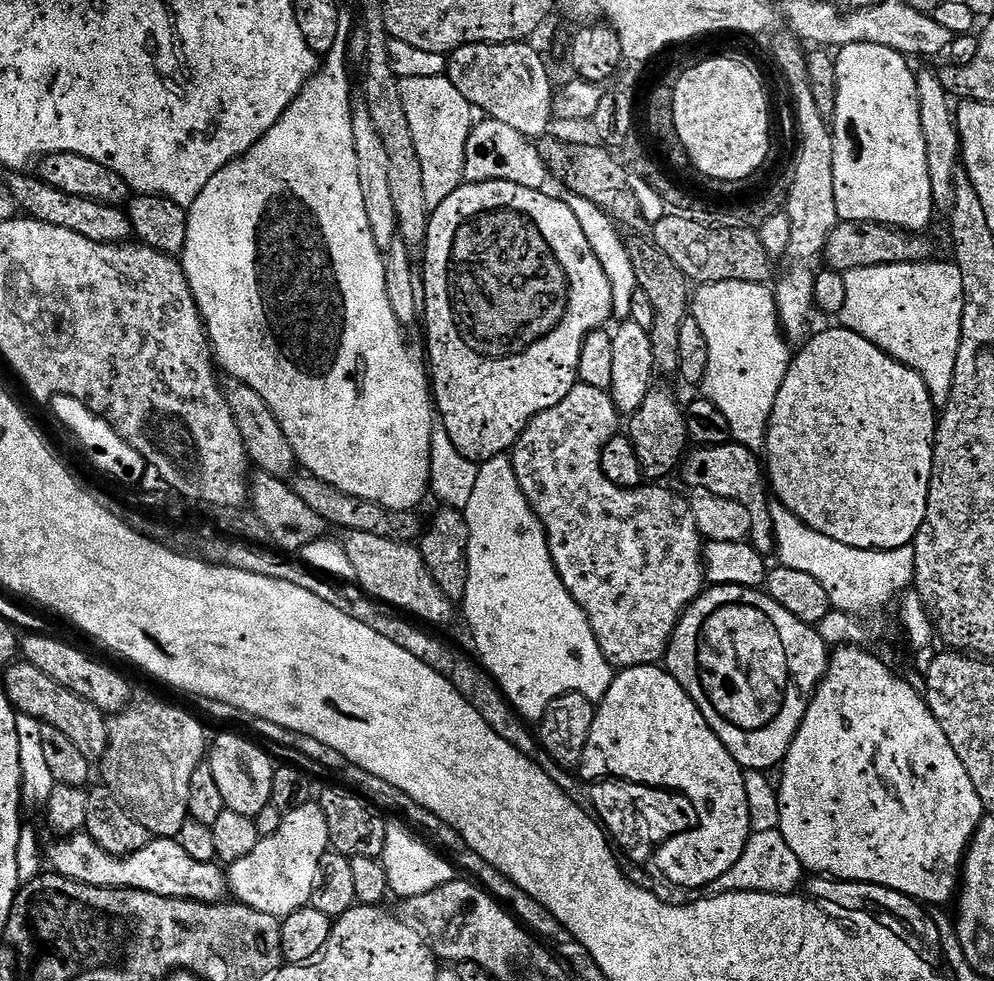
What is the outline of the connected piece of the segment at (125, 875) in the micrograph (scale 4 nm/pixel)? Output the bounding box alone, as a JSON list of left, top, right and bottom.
[46,834,230,904]

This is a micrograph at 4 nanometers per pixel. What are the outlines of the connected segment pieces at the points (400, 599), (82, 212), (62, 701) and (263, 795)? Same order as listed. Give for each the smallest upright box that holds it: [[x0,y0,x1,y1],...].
[[342,532,453,625],[6,174,133,244],[2,662,109,761],[206,732,277,818]]

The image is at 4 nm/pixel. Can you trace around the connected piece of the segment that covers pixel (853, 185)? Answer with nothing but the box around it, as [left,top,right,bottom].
[831,44,934,234]

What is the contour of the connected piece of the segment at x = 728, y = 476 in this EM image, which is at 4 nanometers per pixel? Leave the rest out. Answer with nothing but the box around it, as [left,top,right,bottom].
[680,442,776,556]

